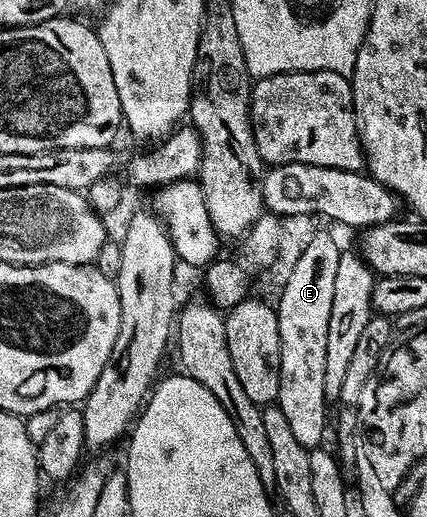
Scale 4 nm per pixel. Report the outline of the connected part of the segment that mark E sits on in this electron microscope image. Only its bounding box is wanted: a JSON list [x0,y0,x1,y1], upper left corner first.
[275,228,341,450]

